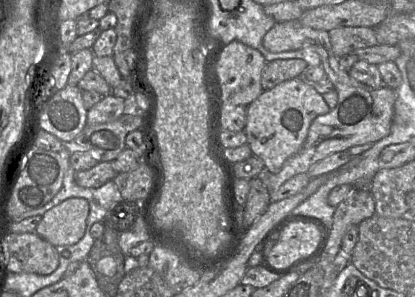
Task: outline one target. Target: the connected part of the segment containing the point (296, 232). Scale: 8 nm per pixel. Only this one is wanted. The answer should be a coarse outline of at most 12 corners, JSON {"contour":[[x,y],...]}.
{"contour":[[289,223],[268,253],[289,268],[319,250],[325,229]]}

